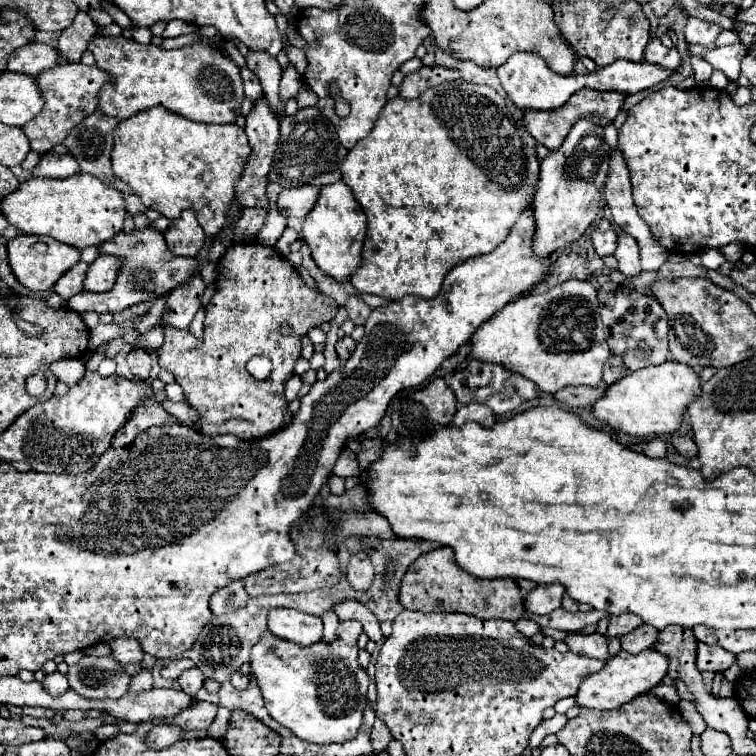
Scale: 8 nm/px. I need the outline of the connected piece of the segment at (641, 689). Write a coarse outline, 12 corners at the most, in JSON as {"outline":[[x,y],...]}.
{"outline":[[656,649],[620,651],[582,681],[580,707],[616,709],[668,675]]}

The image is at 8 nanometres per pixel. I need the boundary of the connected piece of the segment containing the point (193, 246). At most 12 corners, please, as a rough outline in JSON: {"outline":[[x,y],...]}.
{"outline":[[192,209],[164,233],[174,255],[196,257],[206,235]]}

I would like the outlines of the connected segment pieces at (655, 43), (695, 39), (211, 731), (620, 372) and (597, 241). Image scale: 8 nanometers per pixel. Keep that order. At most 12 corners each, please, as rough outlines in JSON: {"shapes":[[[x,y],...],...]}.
{"shapes":[[[652,39],[644,51],[648,63],[676,69],[682,63],[678,49]],[[688,17],[684,27],[690,45],[712,45],[720,35],[716,23]],[[218,709],[214,723],[208,727],[208,735],[222,739],[226,733],[230,711]],[[616,355],[604,363],[604,381],[620,381],[628,369]],[[602,219],[592,231],[600,257],[616,251],[616,231]]]}

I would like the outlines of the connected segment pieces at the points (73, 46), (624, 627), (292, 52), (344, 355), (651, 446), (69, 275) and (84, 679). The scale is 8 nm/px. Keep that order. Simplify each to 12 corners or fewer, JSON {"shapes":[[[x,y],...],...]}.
{"shapes":[[[78,13],[60,35],[58,51],[68,61],[80,61],[98,33],[88,13]],[[628,613],[608,617],[606,637],[622,637],[642,625],[642,619]],[[290,46],[287,51],[289,62],[304,74],[307,67],[305,52]],[[352,337],[338,339],[336,353],[342,361],[348,361],[356,343]],[[662,439],[636,443],[632,449],[652,459],[666,457]],[[76,263],[56,281],[54,291],[70,299],[84,291],[88,263]],[[86,655],[68,671],[88,699],[120,699],[130,675],[114,657]]]}

